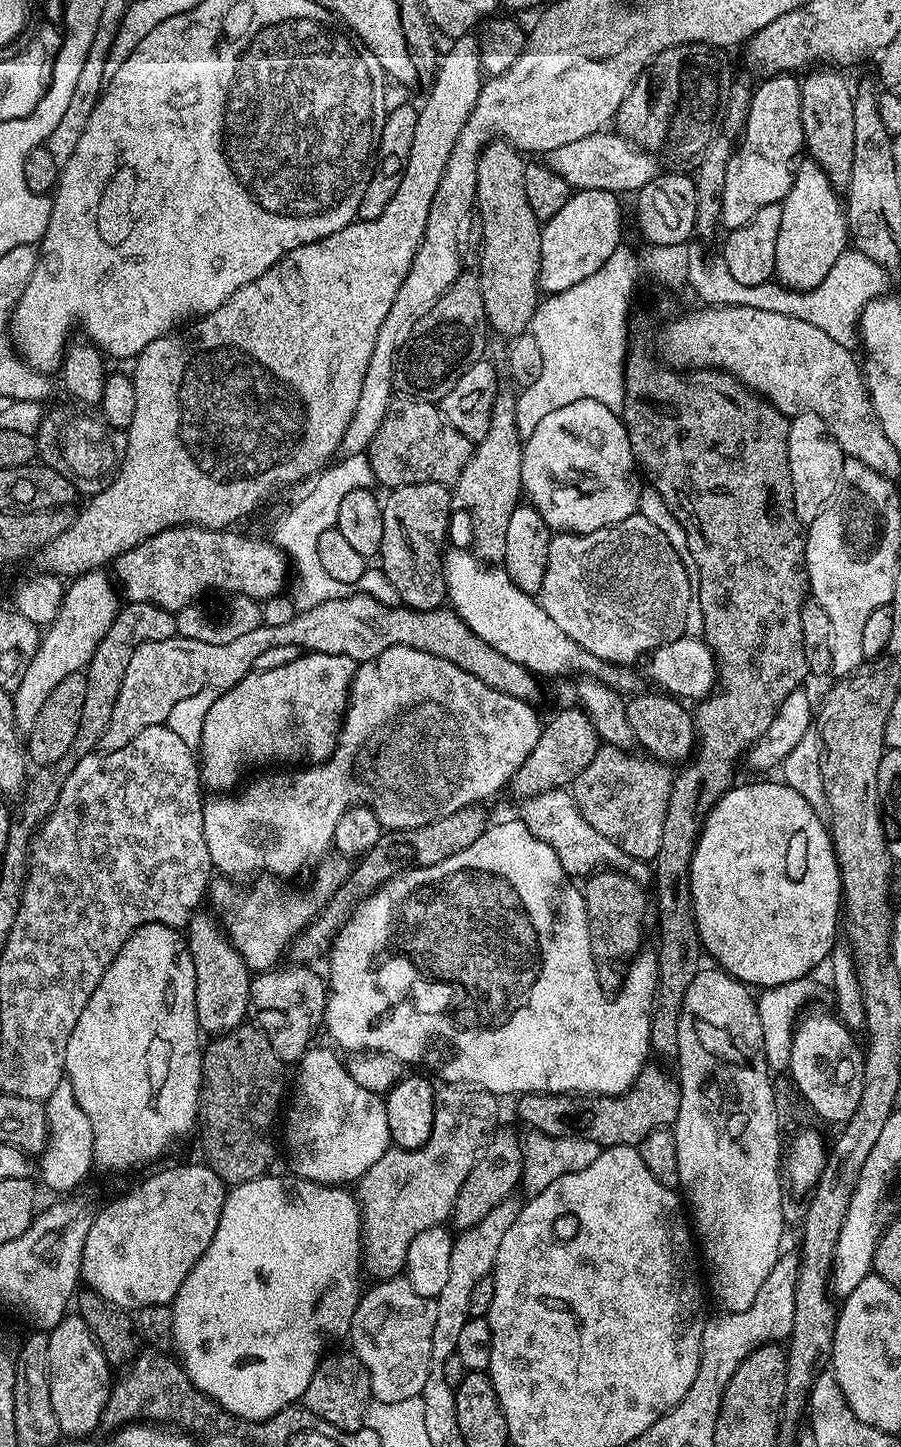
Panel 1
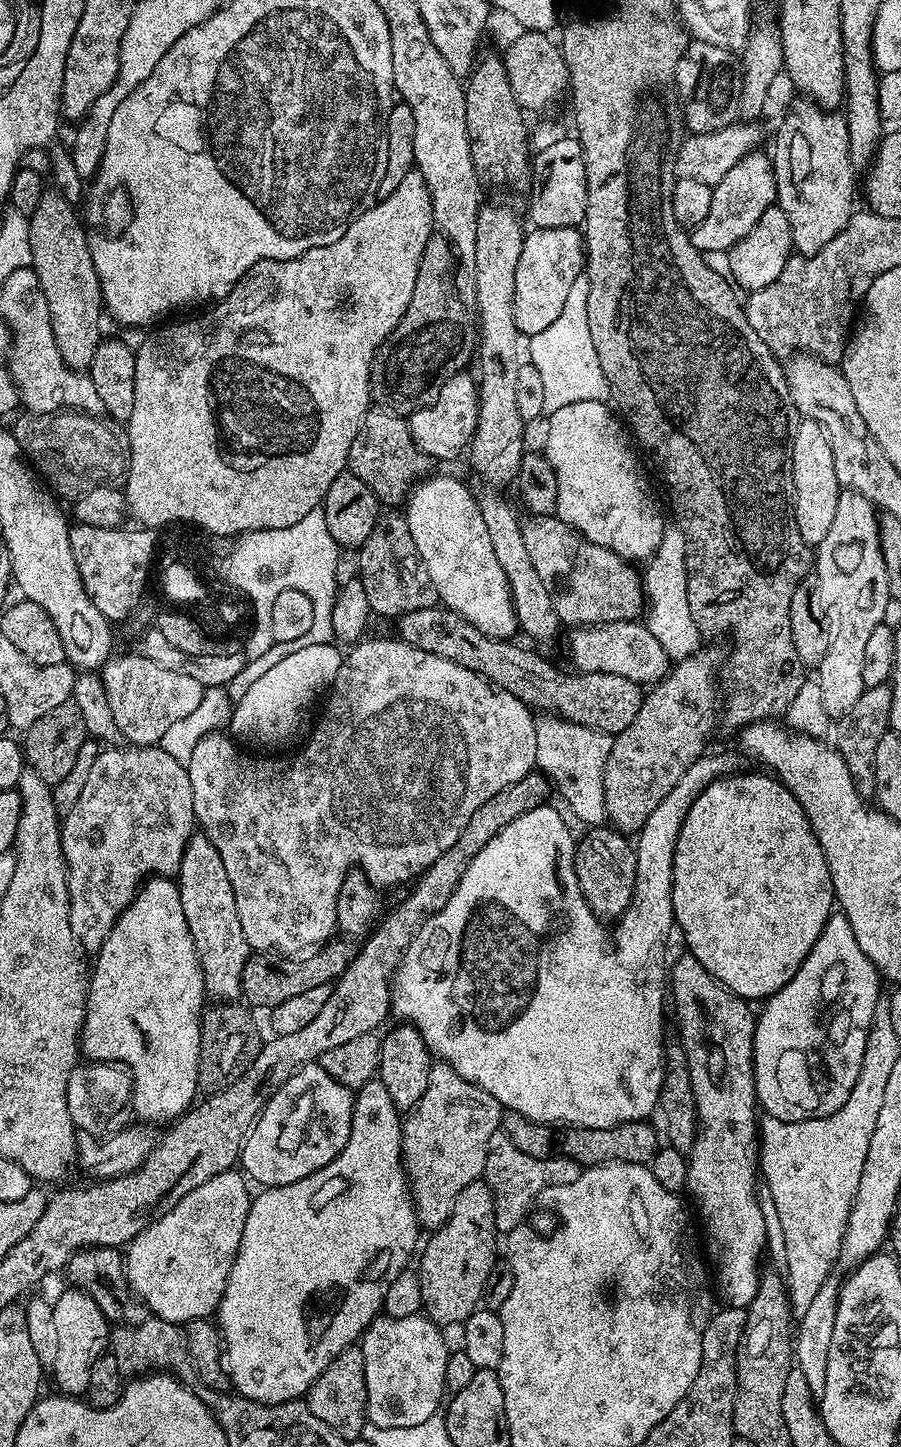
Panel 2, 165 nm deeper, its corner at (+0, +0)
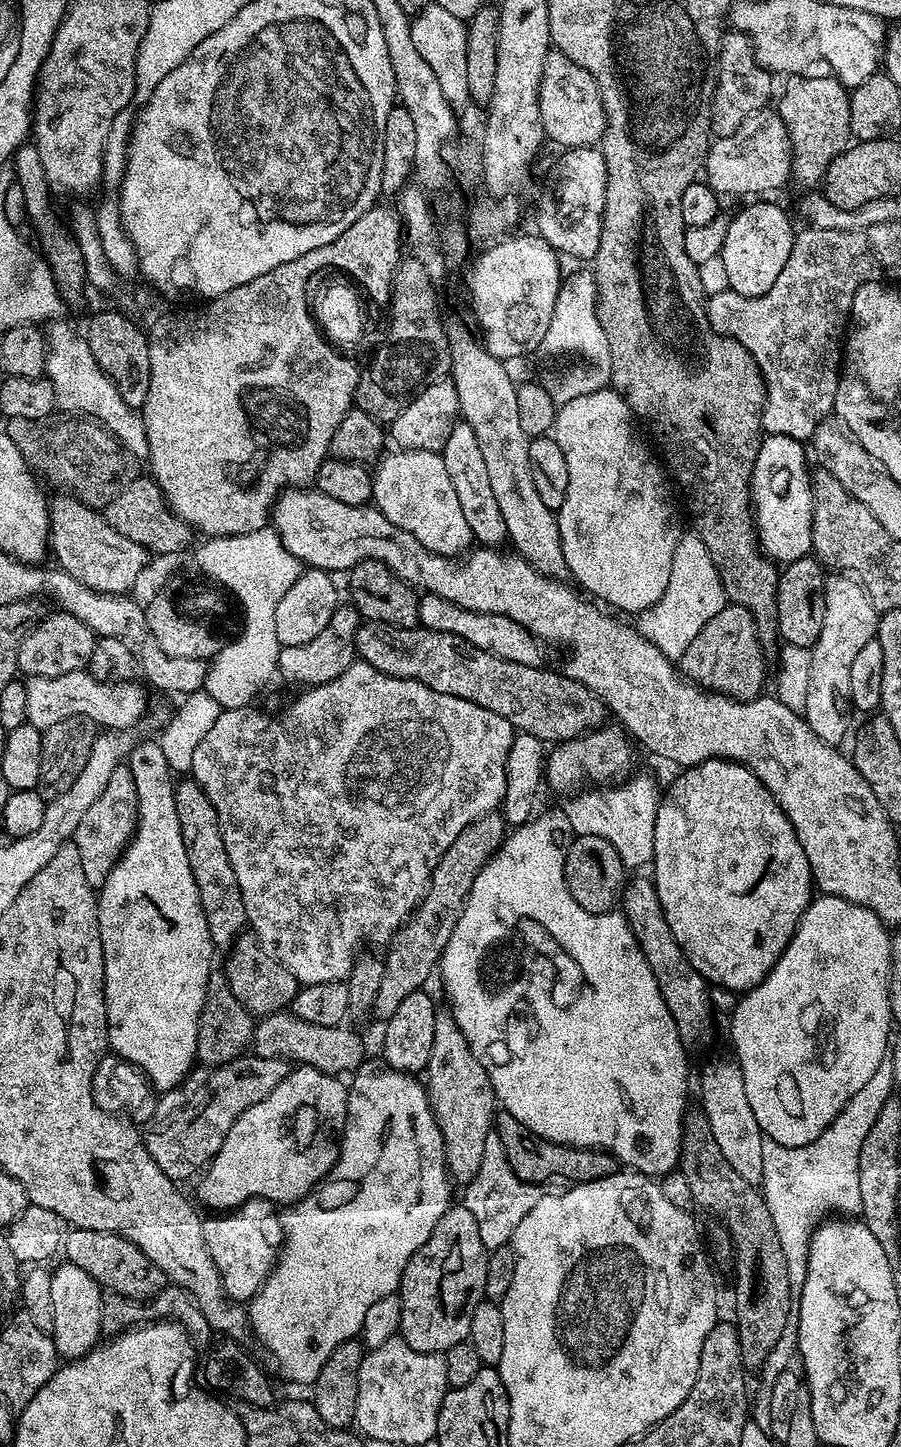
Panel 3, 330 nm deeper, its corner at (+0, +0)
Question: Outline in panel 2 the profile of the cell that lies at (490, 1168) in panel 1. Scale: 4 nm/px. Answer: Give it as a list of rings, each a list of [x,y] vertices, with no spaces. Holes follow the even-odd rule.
[[[483,1179],[475,1180],[466,1186],[466,1190],[462,1190],[462,1194],[458,1194],[458,1198],[454,1198],[450,1218],[446,1218],[442,1227],[429,1236],[432,1237],[423,1241],[418,1252],[423,1315],[441,1326],[463,1325],[468,1315],[481,1307],[486,1277],[490,1274],[490,1266],[494,1266],[498,1259],[494,1198]]]

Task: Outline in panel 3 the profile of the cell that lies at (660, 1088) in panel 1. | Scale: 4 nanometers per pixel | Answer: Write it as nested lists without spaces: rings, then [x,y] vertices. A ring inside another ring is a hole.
[[[500,1110],[494,1116],[494,1130],[498,1138],[502,1138],[502,1150],[506,1150],[506,1158],[518,1179],[527,1184],[538,1184],[546,1178],[554,1178],[554,1174],[562,1174],[562,1178],[570,1178],[577,1184],[585,1184],[587,1180],[597,1180],[612,1176],[618,1170],[615,1156],[595,1148],[570,1148],[566,1144],[550,1142],[537,1138],[514,1114]]]

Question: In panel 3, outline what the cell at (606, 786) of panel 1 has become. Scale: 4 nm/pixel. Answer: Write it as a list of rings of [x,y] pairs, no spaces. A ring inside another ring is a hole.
[[[728,602],[706,622],[706,626],[702,626],[702,630],[698,630],[698,638],[686,646],[686,654],[678,661],[678,671],[683,679],[691,680],[708,692],[718,692],[733,700],[754,700],[765,691],[768,664],[764,656],[766,650],[760,645],[750,610]]]

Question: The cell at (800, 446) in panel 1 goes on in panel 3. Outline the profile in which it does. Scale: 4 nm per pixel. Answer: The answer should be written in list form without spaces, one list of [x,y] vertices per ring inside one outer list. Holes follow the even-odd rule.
[[[765,435],[752,471],[752,510],[758,543],[769,560],[784,566],[812,552],[812,477],[804,448],[801,441],[789,436]]]

